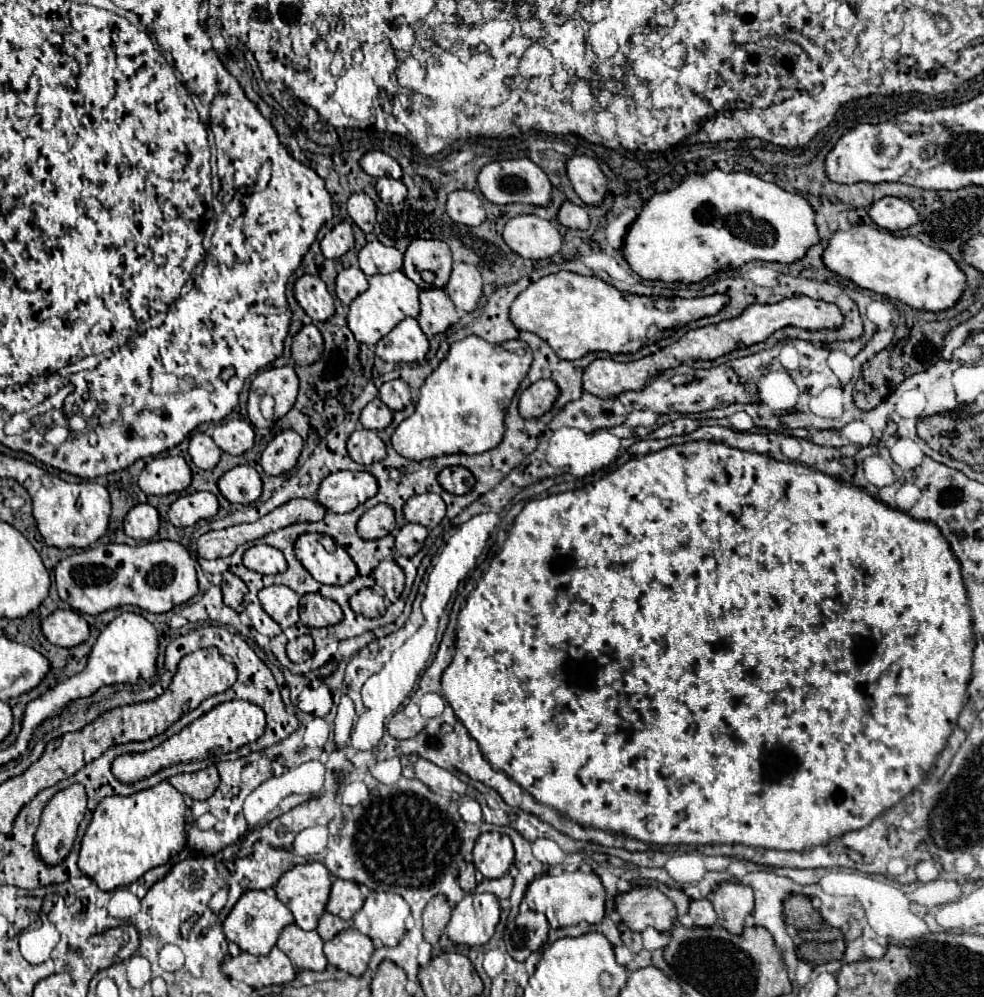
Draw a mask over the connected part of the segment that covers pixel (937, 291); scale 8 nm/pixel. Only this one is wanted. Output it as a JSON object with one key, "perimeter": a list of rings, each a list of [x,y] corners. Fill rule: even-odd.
{"perimeter":[[[864,223],[832,233],[822,253],[822,261],[830,271],[850,279],[862,289],[888,295],[890,299],[904,301],[914,309],[926,311],[942,311],[952,307],[966,283],[964,273],[946,251],[928,247],[916,237],[892,235],[890,231]]]}

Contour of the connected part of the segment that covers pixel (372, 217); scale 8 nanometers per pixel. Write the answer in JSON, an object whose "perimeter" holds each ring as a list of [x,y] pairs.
{"perimeter":[[[352,193],[348,199],[350,219],[364,231],[370,233],[376,225],[376,205],[366,193]]]}

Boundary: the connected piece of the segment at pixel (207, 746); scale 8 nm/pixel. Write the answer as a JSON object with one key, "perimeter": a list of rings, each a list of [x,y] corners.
{"perimeter":[[[250,701],[220,703],[220,705],[212,707],[208,713],[204,713],[202,717],[198,717],[196,721],[192,721],[190,725],[186,725],[180,733],[176,733],[170,739],[166,739],[164,743],[160,743],[158,747],[144,751],[144,753],[118,755],[112,761],[112,773],[122,783],[134,783],[134,781],[154,775],[158,769],[170,767],[180,761],[188,763],[188,761],[198,761],[198,759],[204,759],[210,755],[224,755],[224,753],[236,751],[238,747],[256,741],[264,733],[264,727],[266,727],[266,717],[258,705],[254,705]]]}

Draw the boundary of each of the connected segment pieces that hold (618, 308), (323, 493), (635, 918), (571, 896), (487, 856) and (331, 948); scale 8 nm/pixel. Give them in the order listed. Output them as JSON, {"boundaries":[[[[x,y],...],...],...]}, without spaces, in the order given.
{"boundaries":[[[[558,271],[522,291],[510,307],[510,319],[516,329],[536,333],[548,341],[560,359],[574,361],[588,351],[634,353],[694,319],[718,313],[726,303],[728,297],[718,293],[692,299],[632,295],[594,275],[584,277],[572,271]]],[[[338,471],[328,475],[320,489],[318,489],[318,501],[336,513],[348,513],[354,511],[358,505],[362,505],[366,499],[374,497],[378,491],[378,481],[368,471]]],[[[634,887],[628,893],[620,893],[614,899],[614,907],[630,931],[644,931],[646,927],[670,931],[676,917],[672,901],[656,887]]],[[[574,871],[574,873],[560,873],[560,875],[538,875],[526,889],[524,901],[528,903],[528,907],[532,911],[544,913],[550,927],[558,929],[558,927],[566,927],[566,925],[578,925],[582,921],[588,923],[598,923],[604,917],[604,887],[602,881],[596,873],[582,873],[582,871]]],[[[482,833],[474,845],[474,867],[486,879],[502,877],[514,861],[514,847],[508,835]]],[[[348,927],[324,943],[324,955],[330,965],[352,975],[362,975],[374,945],[368,935],[362,935],[354,927]]]]}

